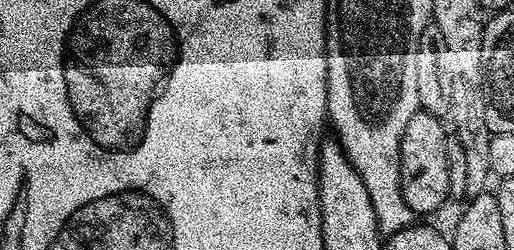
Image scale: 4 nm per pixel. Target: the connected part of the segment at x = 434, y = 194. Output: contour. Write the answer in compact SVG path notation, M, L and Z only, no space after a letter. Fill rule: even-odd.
M420 109L415 116L411 116L401 137L401 191L407 208L411 208L417 216L439 209L451 198L447 160L449 138L446 123L444 126L441 122L444 121L438 115Z

